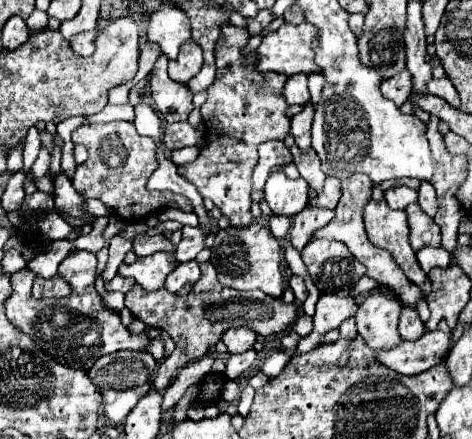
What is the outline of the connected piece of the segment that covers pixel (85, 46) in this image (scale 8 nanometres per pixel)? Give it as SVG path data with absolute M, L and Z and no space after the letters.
M93 30L93 32L83 32L83 34L77 34L75 38L71 38L69 42L71 42L71 48L75 50L75 54L79 54L79 56L91 56L93 54L93 40L95 40L95 34L97 34L97 30Z

